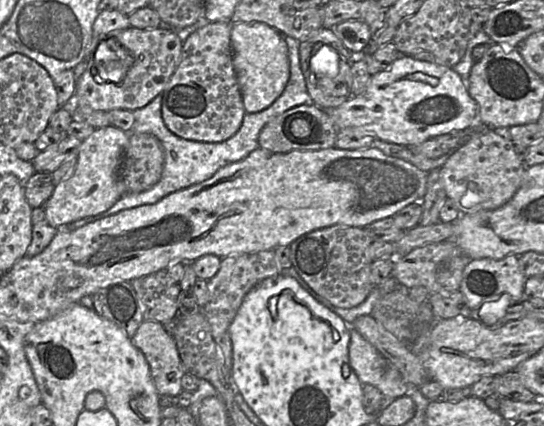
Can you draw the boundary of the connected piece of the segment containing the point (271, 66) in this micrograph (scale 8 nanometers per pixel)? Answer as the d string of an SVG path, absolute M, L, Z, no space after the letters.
M262 22L231 24L232 61L246 113L269 107L284 91L289 80L288 48L284 36Z

